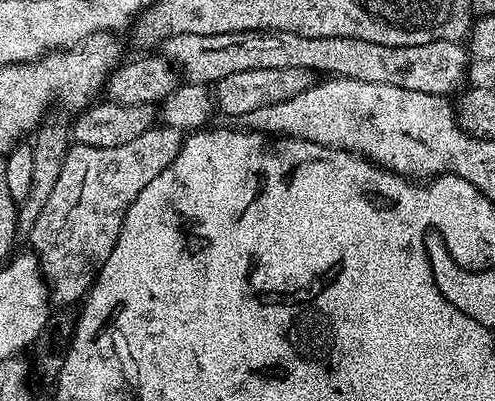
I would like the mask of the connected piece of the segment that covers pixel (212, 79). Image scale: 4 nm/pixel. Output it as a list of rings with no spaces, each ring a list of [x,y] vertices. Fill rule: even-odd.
[[[239,31],[238,33],[214,33],[213,35],[186,33],[185,35],[175,35],[169,39],[165,39],[162,44],[162,54],[187,82],[202,83],[205,85],[214,85],[222,77],[227,77],[229,73],[242,73],[242,69],[290,69],[291,67],[297,67],[298,69],[306,69],[313,73],[325,71],[323,74],[328,77],[357,79],[358,81],[377,83],[378,85],[398,85],[398,89],[414,89],[414,93],[430,93],[431,95],[448,97],[451,96],[451,91],[457,90],[456,92],[459,92],[465,86],[468,74],[468,55],[465,44],[460,41],[446,41],[445,39],[430,41],[422,45],[398,45],[395,47],[394,45],[378,45],[374,41],[362,41],[354,37],[302,37],[298,33],[290,33],[289,31]]]

